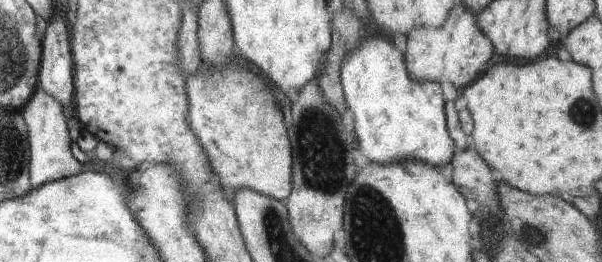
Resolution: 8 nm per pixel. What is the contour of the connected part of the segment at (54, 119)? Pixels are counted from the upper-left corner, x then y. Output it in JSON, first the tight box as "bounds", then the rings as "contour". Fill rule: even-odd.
{"bounds":[20,87,82,187],"contour":[[[37,87],[32,99],[20,112],[27,122],[27,131],[31,136],[31,182],[34,187],[44,186],[48,182],[58,181],[62,177],[70,178],[80,174],[82,165],[70,152],[70,135],[68,135],[68,127],[66,127],[66,119],[64,119],[65,113],[62,113],[58,99]]]}

